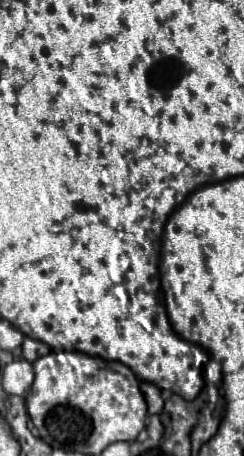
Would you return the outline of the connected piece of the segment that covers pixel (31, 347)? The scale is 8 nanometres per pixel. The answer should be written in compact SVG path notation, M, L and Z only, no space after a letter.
M26 337L24 343L22 343L22 355L24 355L24 359L30 361L30 363L34 363L34 361L40 357L40 355L38 355L38 347L40 347L40 343L38 343L36 339Z

